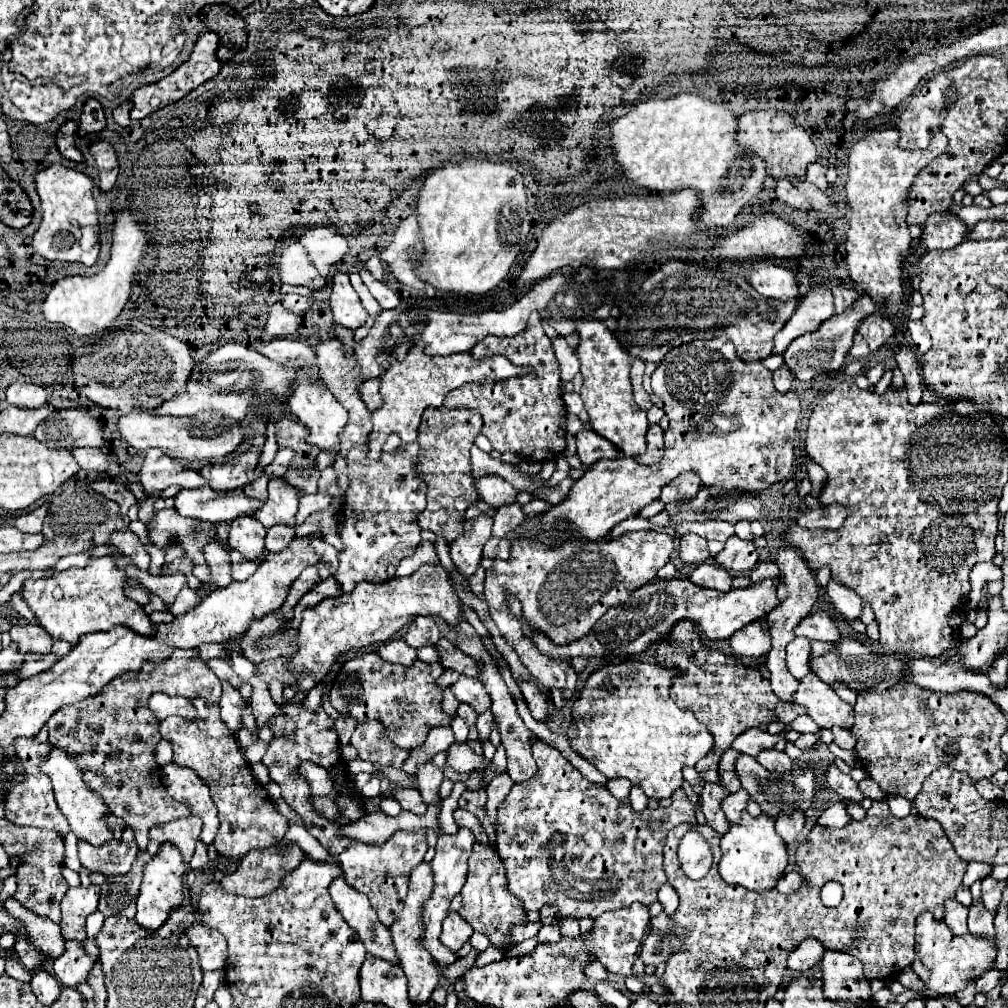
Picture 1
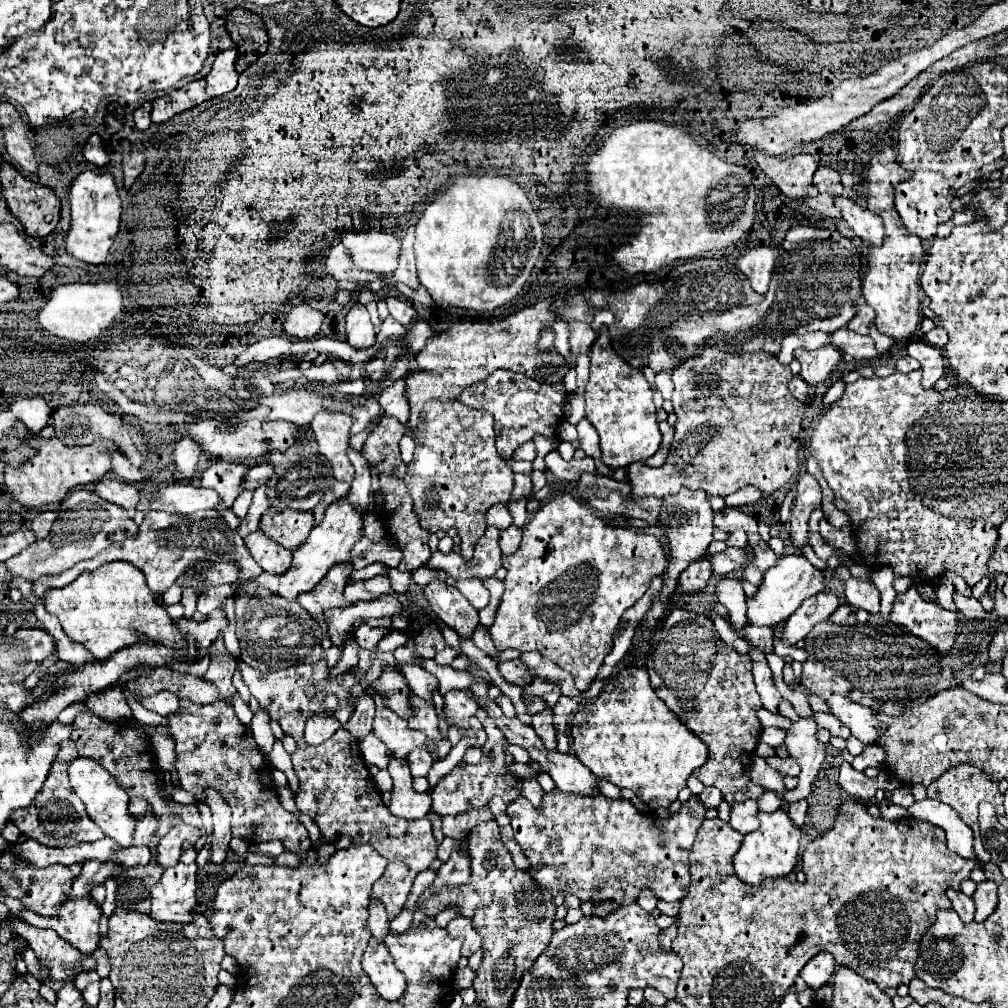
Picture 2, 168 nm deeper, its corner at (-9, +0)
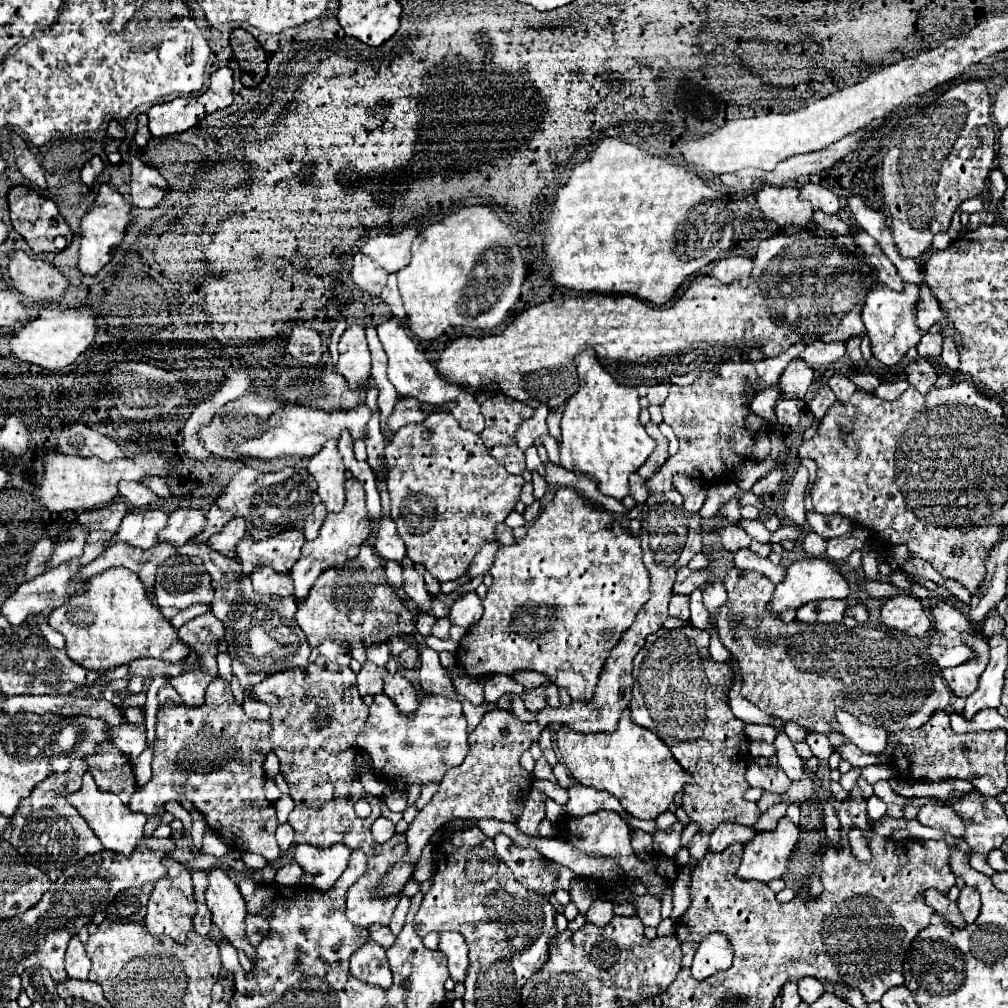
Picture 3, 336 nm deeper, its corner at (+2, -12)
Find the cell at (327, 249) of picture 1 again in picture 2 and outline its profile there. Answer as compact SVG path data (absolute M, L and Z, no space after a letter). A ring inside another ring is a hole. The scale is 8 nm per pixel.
M360 232L342 234L342 244L350 252L356 268L390 276L398 266L400 240L390 232Z

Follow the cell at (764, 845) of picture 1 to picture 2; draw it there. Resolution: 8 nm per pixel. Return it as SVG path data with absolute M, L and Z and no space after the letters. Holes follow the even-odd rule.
M776 810L772 814L758 814L760 828L746 834L742 846L734 854L734 872L736 876L750 884L760 886L766 878L786 878L798 864L798 848L800 848L800 828L790 822L786 810Z

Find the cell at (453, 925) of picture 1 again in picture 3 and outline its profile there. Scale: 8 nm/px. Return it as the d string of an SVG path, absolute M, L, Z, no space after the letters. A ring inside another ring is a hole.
M441 932L439 934L439 950L449 960L449 974L455 982L463 982L467 974L467 944L457 932Z

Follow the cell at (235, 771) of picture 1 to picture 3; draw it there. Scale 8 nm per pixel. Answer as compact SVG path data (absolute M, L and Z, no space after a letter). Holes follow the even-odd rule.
M217 676L217 678L209 684L209 688L206 689L203 706L189 708L189 706L177 704L177 702L173 702L173 700L165 702L165 704L161 706L161 710L157 712L157 726L155 726L155 730L157 730L157 740L155 740L153 776L151 776L151 780L149 780L145 786L139 786L139 788L137 788L137 792L135 792L135 794L131 796L131 800L129 800L129 808L131 808L131 810L137 810L137 812L145 812L149 818L161 820L165 810L163 807L159 808L159 806L163 806L165 800L177 800L177 798L185 796L185 798L189 798L189 800L193 802L193 806L195 806L199 812L207 814L207 822L209 822L211 830L213 830L227 846L231 846L231 850L235 850L235 852L255 852L255 854L261 854L265 860L275 862L275 860L279 858L279 846L277 846L277 840L275 840L275 830L277 830L279 824L277 824L277 818L275 818L275 808L273 808L273 804L271 804L271 802L265 798L265 794L263 794L263 784L265 784L265 780L267 780L267 778L265 778L265 770L263 770L263 762L265 762L267 754L271 752L271 722L269 722L269 720L267 720L267 722L261 722L261 720L251 720L251 718L247 718L245 712L243 712L243 708L237 704L237 700L235 700L235 696L233 696L233 692L231 692L231 688L229 688L229 682L225 682L221 676Z

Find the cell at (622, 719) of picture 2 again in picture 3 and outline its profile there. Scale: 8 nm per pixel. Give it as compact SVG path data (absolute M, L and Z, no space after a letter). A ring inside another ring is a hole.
M629 710L621 714L619 726L613 734L581 734L567 726L559 726L555 744L559 762L569 768L579 784L613 794L633 818L655 820L669 810L675 794L685 784L691 784L691 776L683 772L667 744L651 730L633 724Z

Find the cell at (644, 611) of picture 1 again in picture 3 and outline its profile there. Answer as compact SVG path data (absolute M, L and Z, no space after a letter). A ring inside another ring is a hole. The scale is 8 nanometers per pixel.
M805 558L799 562L793 562L787 568L787 576L781 584L777 584L773 598L769 602L769 608L777 614L781 614L787 608L799 608L807 602L815 602L815 600L825 600L825 598L847 598L849 596L849 582L847 578L839 572L839 568L831 562L825 562L823 558Z

